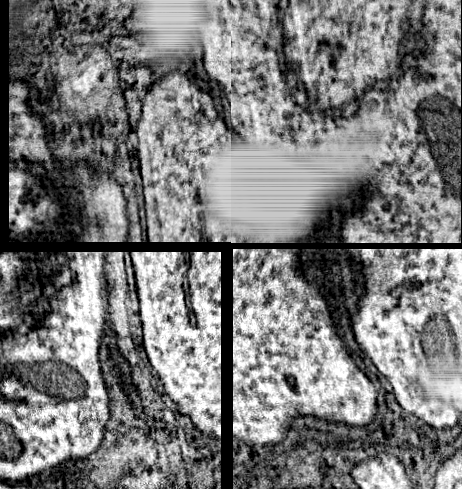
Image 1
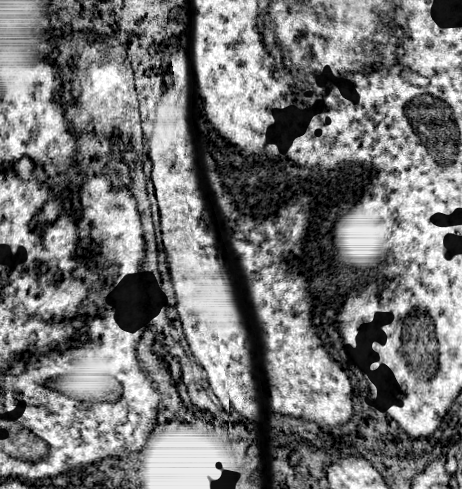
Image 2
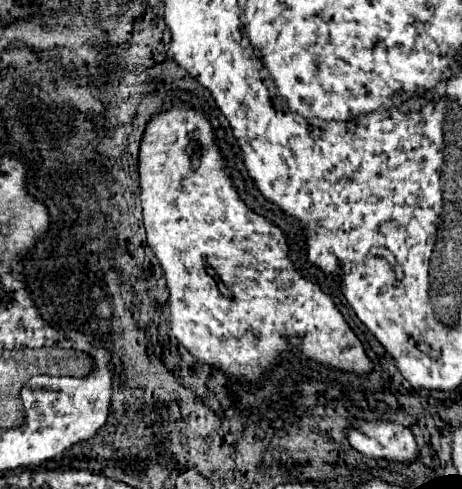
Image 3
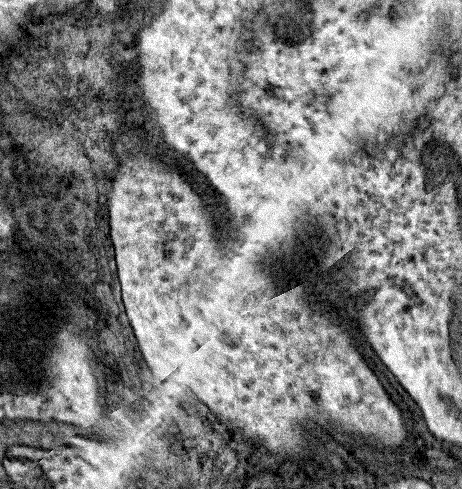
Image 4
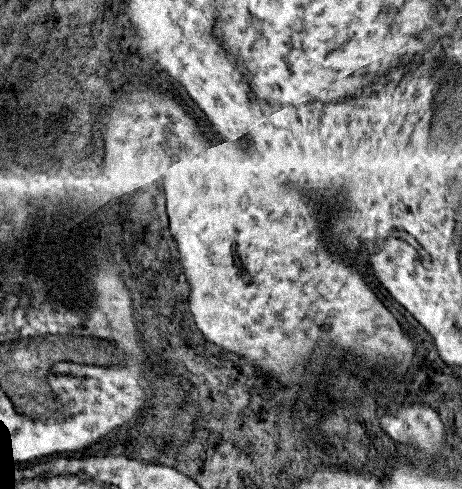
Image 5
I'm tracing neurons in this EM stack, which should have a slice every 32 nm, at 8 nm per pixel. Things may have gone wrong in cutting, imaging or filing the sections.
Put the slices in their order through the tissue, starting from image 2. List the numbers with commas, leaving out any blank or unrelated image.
2, 1, 4, 5, 3

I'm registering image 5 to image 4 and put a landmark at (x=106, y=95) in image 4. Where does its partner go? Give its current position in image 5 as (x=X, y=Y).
(x=98, y=27)

